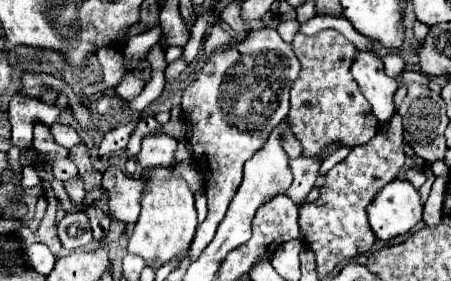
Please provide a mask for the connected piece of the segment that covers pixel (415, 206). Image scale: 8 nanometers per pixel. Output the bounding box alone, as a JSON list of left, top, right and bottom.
[369,180,423,242]

